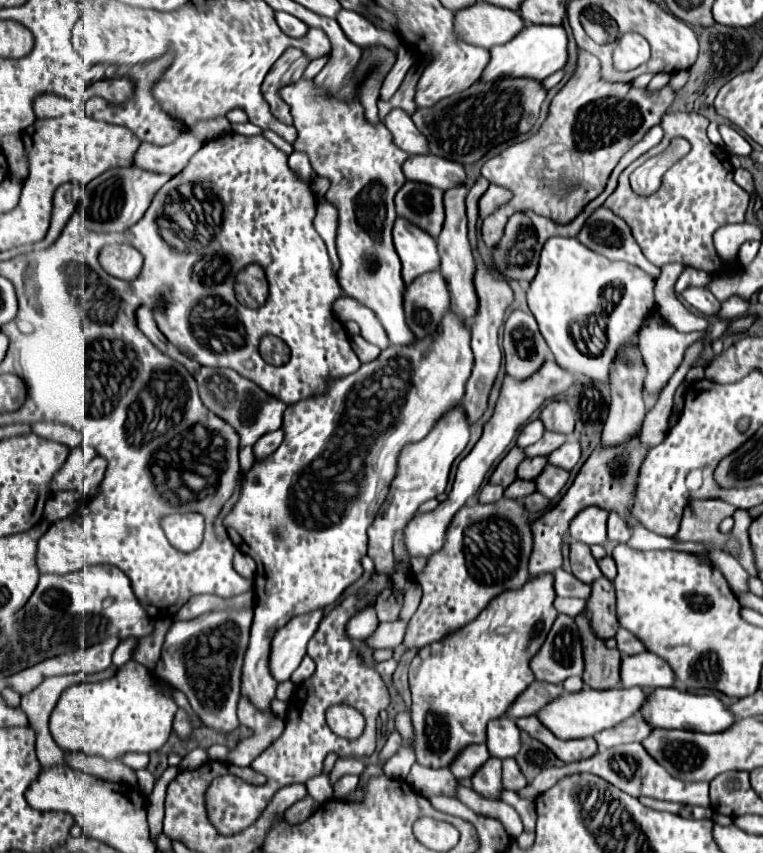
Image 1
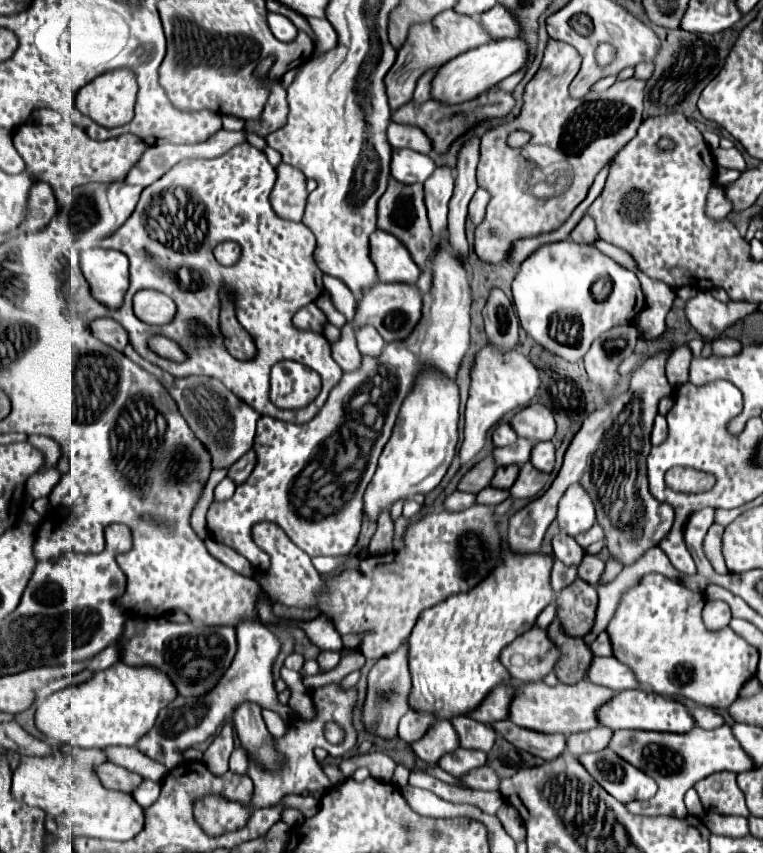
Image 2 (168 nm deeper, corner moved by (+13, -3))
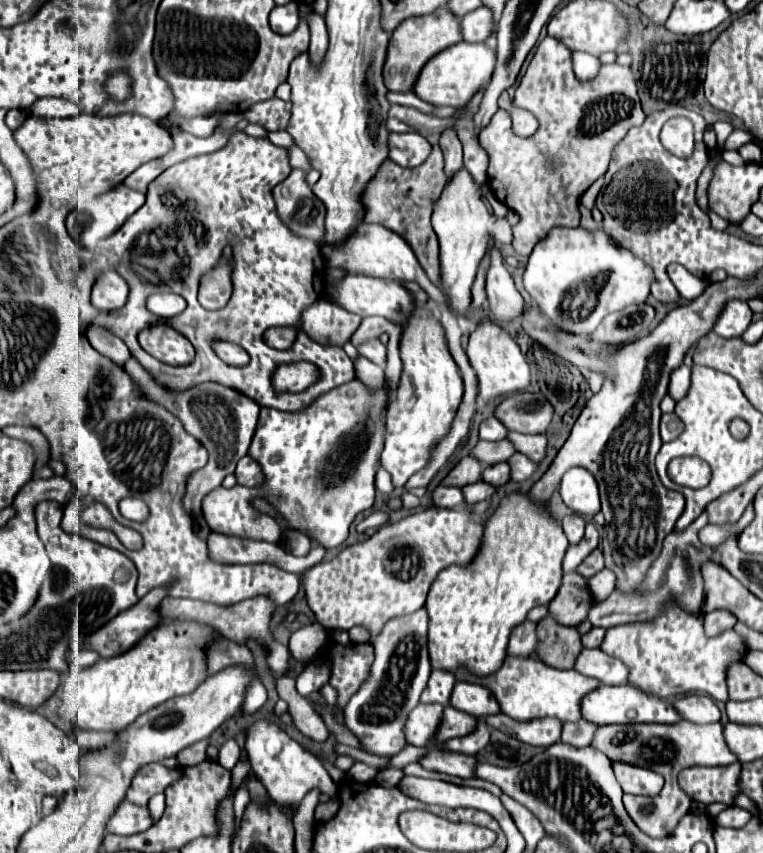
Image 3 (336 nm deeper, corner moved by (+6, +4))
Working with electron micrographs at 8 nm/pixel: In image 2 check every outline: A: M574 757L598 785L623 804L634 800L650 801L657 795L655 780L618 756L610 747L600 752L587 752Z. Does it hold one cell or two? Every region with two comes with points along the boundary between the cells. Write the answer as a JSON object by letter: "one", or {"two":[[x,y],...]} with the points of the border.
{"A":"one"}

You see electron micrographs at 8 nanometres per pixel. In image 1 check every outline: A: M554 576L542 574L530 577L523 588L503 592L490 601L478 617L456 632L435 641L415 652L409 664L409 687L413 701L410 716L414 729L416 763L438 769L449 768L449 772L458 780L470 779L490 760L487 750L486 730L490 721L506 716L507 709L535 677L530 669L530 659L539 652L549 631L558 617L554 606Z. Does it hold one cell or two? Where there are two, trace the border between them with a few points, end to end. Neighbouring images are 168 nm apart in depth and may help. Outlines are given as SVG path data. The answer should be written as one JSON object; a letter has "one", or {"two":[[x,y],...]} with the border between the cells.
{"A":{"two":[[484,744],[468,744],[454,758],[449,768]]}}

